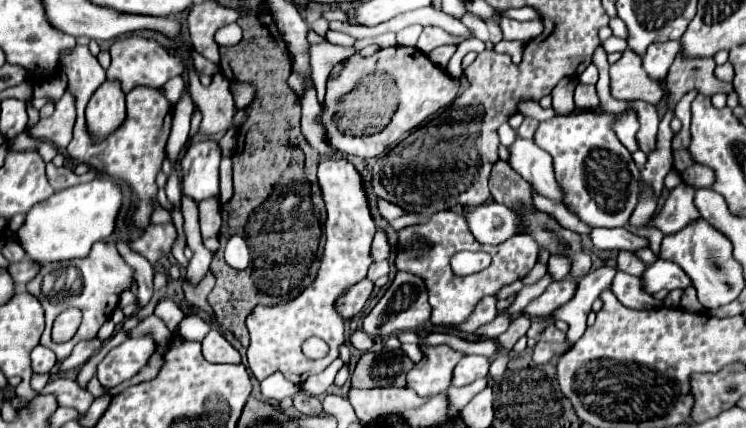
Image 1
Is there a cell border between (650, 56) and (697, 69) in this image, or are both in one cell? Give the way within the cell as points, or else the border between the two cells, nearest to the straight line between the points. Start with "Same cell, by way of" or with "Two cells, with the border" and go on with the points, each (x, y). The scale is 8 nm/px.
Two cells, with the border (662, 82), (665, 79), (665, 76), (667, 76), (669, 68), (673, 65), (674, 59), (678, 56), (678, 53), (680, 53)

